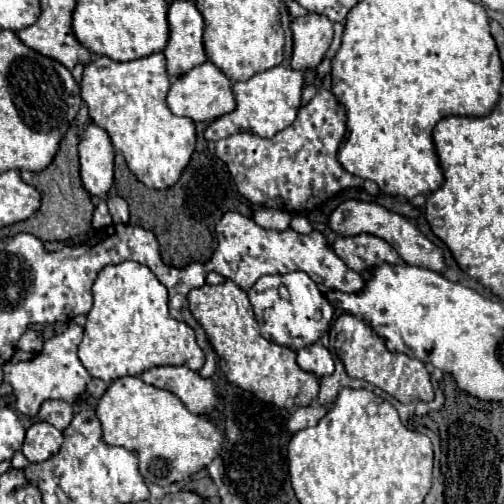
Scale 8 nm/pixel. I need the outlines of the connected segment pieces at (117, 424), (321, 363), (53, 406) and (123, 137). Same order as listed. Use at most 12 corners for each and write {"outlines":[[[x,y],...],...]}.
{"outlines":[[[120,377],[96,401],[102,441],[146,483],[206,467],[222,433],[170,391]],[[320,343],[298,351],[298,365],[318,377],[334,373],[334,361]],[[60,399],[44,401],[40,421],[60,431],[70,425],[74,407]],[[162,53],[96,57],[80,95],[136,179],[180,179],[194,121],[168,109]]]}

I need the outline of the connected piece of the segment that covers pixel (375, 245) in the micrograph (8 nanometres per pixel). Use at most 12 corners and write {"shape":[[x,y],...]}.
{"shape":[[340,237],[332,247],[364,277],[372,265],[402,263],[384,239]]}

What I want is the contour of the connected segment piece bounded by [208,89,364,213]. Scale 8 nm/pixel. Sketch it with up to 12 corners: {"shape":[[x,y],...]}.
{"shape":[[320,89],[266,139],[208,143],[260,207],[314,209],[362,187],[336,151],[346,111]]}

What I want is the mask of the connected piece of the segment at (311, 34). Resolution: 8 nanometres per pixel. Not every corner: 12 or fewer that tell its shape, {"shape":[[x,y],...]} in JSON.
{"shape":[[318,13],[290,23],[290,67],[316,69],[332,43],[332,21]]}

